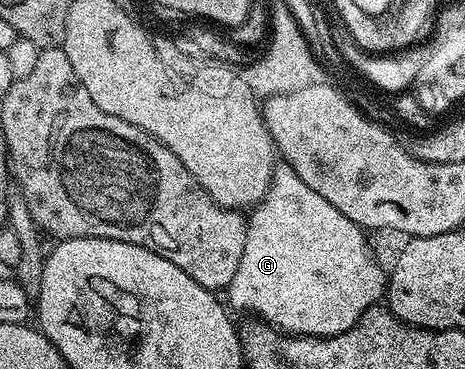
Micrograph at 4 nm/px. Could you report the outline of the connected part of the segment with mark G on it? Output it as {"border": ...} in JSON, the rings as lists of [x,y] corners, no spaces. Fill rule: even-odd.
{"border":[[[287,165],[274,170],[268,193],[252,210],[247,222],[247,245],[243,245],[239,269],[235,269],[235,277],[231,277],[227,288],[227,303],[234,312],[254,311],[262,324],[290,337],[330,339],[347,333],[350,324],[361,322],[366,309],[376,308],[380,299],[382,302],[387,291],[387,271],[373,260],[366,232],[355,221],[343,217],[331,201],[319,197],[315,189],[307,189]]]}

